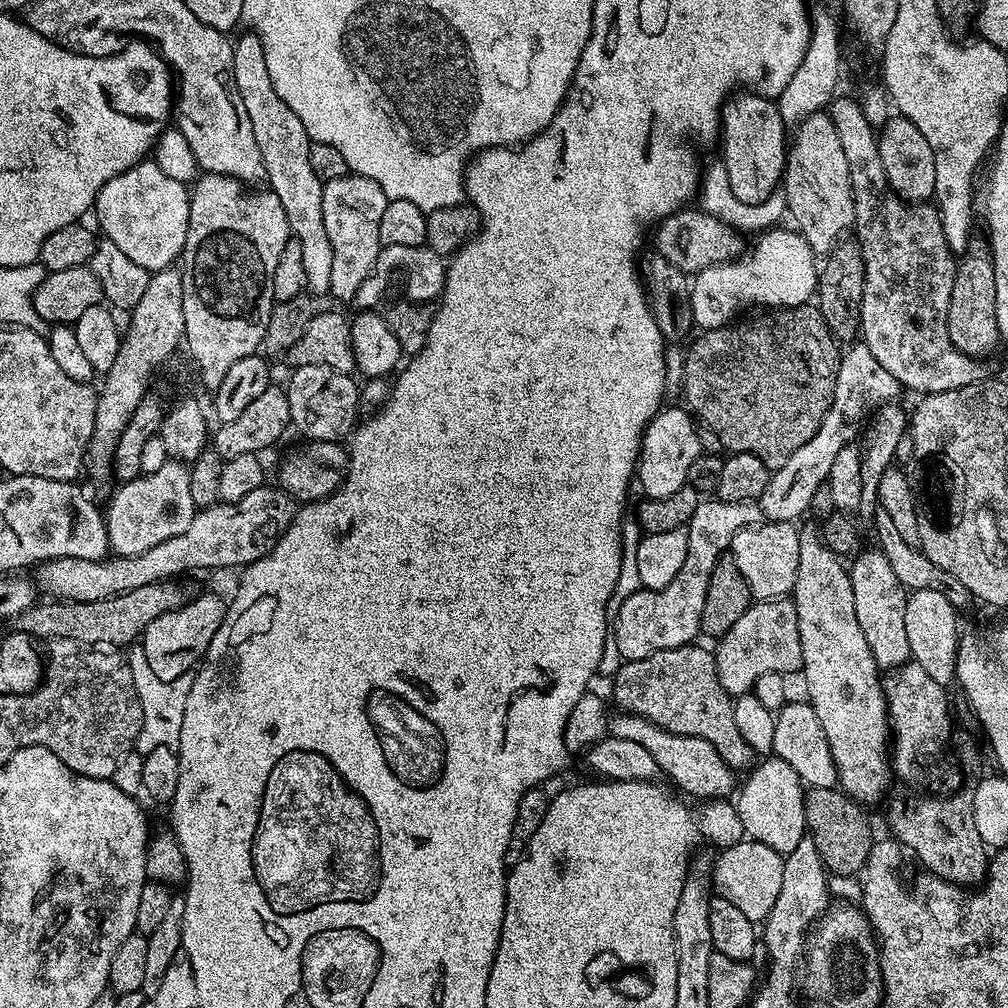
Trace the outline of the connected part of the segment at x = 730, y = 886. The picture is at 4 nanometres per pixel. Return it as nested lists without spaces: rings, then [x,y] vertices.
[[[743,838],[723,847],[713,861],[712,885],[717,897],[737,907],[752,923],[760,924],[774,908],[775,899],[782,888],[784,856],[770,846]]]

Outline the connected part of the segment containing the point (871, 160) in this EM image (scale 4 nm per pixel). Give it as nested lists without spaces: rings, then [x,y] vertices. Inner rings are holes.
[[[843,94],[837,95],[835,99],[827,105],[826,111],[828,117],[834,122],[834,126],[838,130],[838,138],[842,140],[842,150],[846,152],[846,162],[850,162],[850,182],[852,183],[852,197],[856,203],[856,218],[854,221],[854,236],[860,246],[860,253],[864,259],[864,293],[862,294],[862,302],[860,303],[860,330],[859,335],[862,337],[862,343],[870,350],[870,354],[874,354],[874,358],[878,358],[878,363],[882,365],[882,370],[886,370],[886,374],[894,374],[894,378],[900,384],[901,389],[912,392],[920,392],[919,394],[931,394],[933,392],[945,392],[946,390],[958,390],[965,388],[971,384],[981,383],[985,379],[986,373],[979,359],[975,356],[967,356],[962,354],[950,342],[950,334],[948,333],[948,311],[950,310],[950,290],[954,290],[954,274],[956,273],[957,257],[948,249],[946,238],[942,234],[942,226],[940,225],[940,214],[935,207],[928,202],[912,202],[905,207],[899,199],[892,198],[887,204],[884,201],[884,192],[886,193],[886,181],[884,179],[884,167],[880,161],[880,149],[878,147],[878,136],[873,127],[868,123],[868,119],[864,117],[860,110],[859,103],[855,99],[852,100]]]

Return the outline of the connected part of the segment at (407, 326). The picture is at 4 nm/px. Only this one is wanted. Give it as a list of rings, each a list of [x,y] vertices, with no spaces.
[[[383,245],[376,259],[376,267],[362,282],[355,294],[361,309],[376,312],[394,330],[404,354],[415,354],[424,349],[432,317],[438,301],[444,295],[445,257],[427,246]]]

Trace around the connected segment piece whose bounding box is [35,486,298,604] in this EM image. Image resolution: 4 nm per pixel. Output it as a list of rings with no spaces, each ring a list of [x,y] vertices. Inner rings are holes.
[[[261,486],[250,490],[246,498],[233,504],[217,502],[211,508],[199,509],[182,534],[166,538],[166,542],[158,542],[158,546],[137,556],[113,555],[103,560],[46,560],[35,569],[39,591],[48,595],[45,597],[55,598],[60,602],[94,602],[138,590],[138,586],[171,581],[179,577],[176,576],[179,572],[186,572],[190,568],[239,569],[241,566],[253,564],[279,542],[280,535],[292,525],[292,518],[298,511],[293,497],[283,488],[268,487]]]

